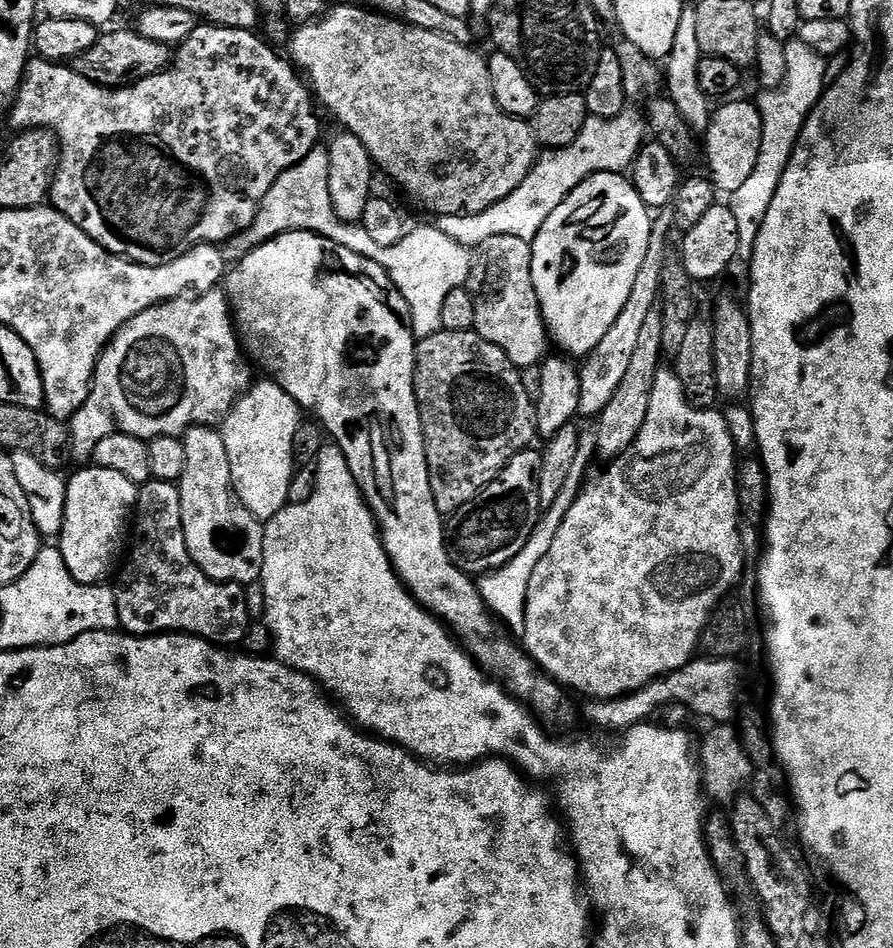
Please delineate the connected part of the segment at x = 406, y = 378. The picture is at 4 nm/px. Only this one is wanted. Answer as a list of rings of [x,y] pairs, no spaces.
[[[283,232],[281,236],[275,236],[273,240],[265,240],[248,250],[248,253],[236,264],[236,269],[229,271],[226,276],[226,295],[228,303],[232,305],[232,319],[236,325],[241,345],[249,357],[257,365],[268,368],[268,372],[273,381],[279,384],[290,398],[294,398],[305,413],[313,412],[315,419],[329,437],[334,439],[335,447],[346,454],[346,462],[350,466],[352,480],[358,482],[360,492],[364,496],[365,502],[371,508],[373,516],[376,518],[380,530],[380,539],[384,542],[384,549],[388,555],[388,561],[392,563],[392,568],[396,575],[400,577],[401,584],[412,593],[412,597],[420,607],[432,613],[441,624],[447,626],[458,637],[459,643],[463,645],[469,656],[484,669],[485,673],[491,674],[499,683],[503,684],[517,700],[523,702],[541,721],[544,720],[564,720],[571,714],[572,708],[568,705],[565,689],[557,684],[519,643],[516,644],[506,637],[500,636],[501,625],[497,617],[493,615],[484,600],[479,587],[474,583],[473,577],[464,572],[457,564],[452,563],[452,555],[448,552],[448,542],[446,539],[446,520],[441,516],[438,506],[434,502],[434,494],[430,490],[430,474],[428,473],[428,463],[426,462],[426,446],[424,445],[424,431],[420,421],[420,411],[416,401],[416,391],[414,390],[414,370],[416,369],[416,345],[417,337],[413,336],[410,327],[410,306],[406,298],[394,286],[392,279],[370,258],[358,254],[354,250],[346,250],[346,246],[338,246],[330,238],[320,236],[316,232]]]

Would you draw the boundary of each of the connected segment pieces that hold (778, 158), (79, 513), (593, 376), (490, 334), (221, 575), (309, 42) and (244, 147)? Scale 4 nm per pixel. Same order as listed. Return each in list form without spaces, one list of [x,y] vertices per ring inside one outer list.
[[[799,38],[787,41],[784,49],[786,50],[784,85],[759,93],[762,146],[758,150],[758,162],[754,165],[754,174],[750,174],[750,178],[746,178],[746,182],[738,186],[738,190],[730,193],[730,207],[738,225],[738,257],[744,262],[751,261],[754,242],[758,242],[758,230],[762,230],[762,222],[766,222],[766,210],[770,210],[770,202],[774,202],[778,182],[782,182],[782,174],[786,174],[786,166],[802,134],[802,126],[814,110],[816,103],[820,101],[820,96],[826,87],[825,57],[814,54],[814,50],[810,50],[810,46],[806,46],[806,42],[802,42]]]
[[[95,466],[81,468],[84,469],[68,480],[66,518],[62,522],[58,547],[64,565],[75,580],[83,584],[99,584],[107,581],[108,571],[125,551],[130,521],[136,511],[138,485],[115,470]]]
[[[671,207],[661,208],[655,213],[652,221],[652,233],[650,234],[650,246],[646,248],[646,262],[642,262],[642,270],[638,270],[638,279],[634,282],[634,290],[622,308],[618,320],[610,328],[609,333],[599,342],[581,365],[580,387],[581,401],[579,403],[580,416],[585,418],[596,418],[604,412],[606,406],[618,390],[619,383],[630,367],[631,357],[635,347],[638,346],[639,331],[642,330],[646,317],[658,304],[660,294],[660,283],[662,282],[662,270],[664,262],[669,257],[668,235],[673,235],[676,214]]]
[[[502,234],[494,238],[486,238],[479,248],[475,249],[472,261],[472,273],[467,282],[467,290],[474,298],[475,332],[486,342],[494,342],[517,368],[535,368],[545,359],[550,348],[548,329],[544,326],[544,315],[538,302],[538,294],[534,290],[534,274],[532,273],[532,246],[522,238],[514,238],[510,234]]]
[[[201,426],[199,428],[189,428],[182,437],[184,441],[184,449],[186,450],[186,470],[182,470],[178,487],[180,490],[180,505],[182,506],[182,530],[186,534],[186,546],[190,550],[190,558],[194,558],[194,562],[200,569],[207,574],[211,580],[216,580],[220,584],[239,584],[247,586],[255,584],[259,581],[262,574],[262,558],[264,557],[264,524],[255,516],[250,514],[250,510],[246,510],[246,506],[242,506],[242,502],[238,498],[238,494],[232,485],[230,478],[230,458],[226,458],[226,442],[223,435],[215,427]]]
[[[367,7],[361,8],[336,8],[320,17],[319,20],[297,27],[296,37],[292,40],[293,65],[306,77],[315,99],[320,100],[344,123],[343,127],[355,134],[366,146],[366,150],[372,155],[372,163],[377,169],[380,168],[396,184],[401,184],[416,200],[421,200],[430,211],[436,212],[437,217],[442,216],[469,216],[478,214],[514,194],[518,186],[522,186],[522,178],[530,174],[538,159],[538,145],[536,135],[532,133],[532,126],[528,120],[520,120],[517,116],[506,114],[498,106],[494,98],[494,90],[490,82],[490,70],[487,59],[475,52],[475,47],[458,42],[441,32],[434,30],[422,30],[405,24],[390,16],[383,15]]]
[[[201,23],[194,30],[194,34],[190,34],[190,38],[186,38],[175,49],[174,55],[171,57],[170,66],[164,71],[142,78],[136,84],[125,84],[119,88],[105,88],[103,84],[95,84],[90,82],[90,78],[86,78],[82,74],[78,74],[67,63],[53,62],[43,58],[29,59],[28,67],[24,70],[24,80],[20,83],[19,90],[16,91],[16,103],[13,104],[10,113],[10,121],[16,127],[16,130],[27,130],[29,128],[47,128],[56,134],[56,139],[60,146],[60,163],[56,165],[56,179],[52,182],[52,190],[50,193],[51,207],[63,214],[70,222],[74,222],[74,226],[81,228],[94,242],[98,242],[108,251],[109,256],[120,256],[123,260],[133,260],[135,264],[142,266],[166,266],[170,262],[174,262],[178,258],[182,258],[192,248],[197,248],[203,244],[213,246],[223,245],[223,240],[228,240],[231,236],[239,237],[248,231],[249,226],[256,221],[256,215],[260,209],[260,203],[266,198],[266,194],[270,194],[270,188],[274,186],[274,182],[278,182],[278,178],[286,170],[290,170],[298,162],[302,162],[302,158],[306,158],[306,154],[310,154],[321,143],[320,140],[320,120],[316,117],[316,112],[312,109],[314,105],[314,96],[310,91],[309,85],[302,79],[301,73],[287,59],[284,60],[267,44],[264,40],[256,37],[255,31],[247,32],[246,30],[234,30],[233,28],[221,28],[218,24]]]

